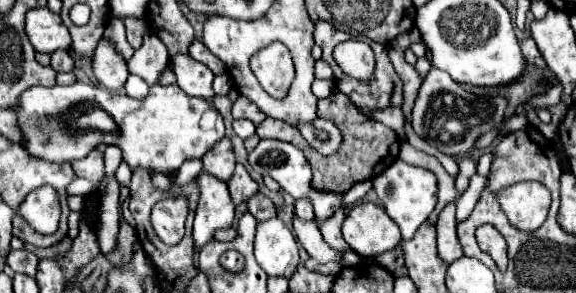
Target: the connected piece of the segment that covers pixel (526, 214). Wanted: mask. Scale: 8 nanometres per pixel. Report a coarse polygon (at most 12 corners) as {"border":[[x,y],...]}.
{"border":[[523,181],[495,193],[509,223],[535,231],[551,199],[539,181]]}

